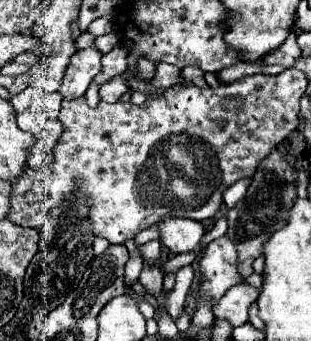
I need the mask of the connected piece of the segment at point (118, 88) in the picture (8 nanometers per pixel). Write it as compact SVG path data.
M125 74L115 76L113 80L109 80L107 84L103 84L103 86L99 88L99 96L101 96L103 102L117 102L125 92L127 92Z

